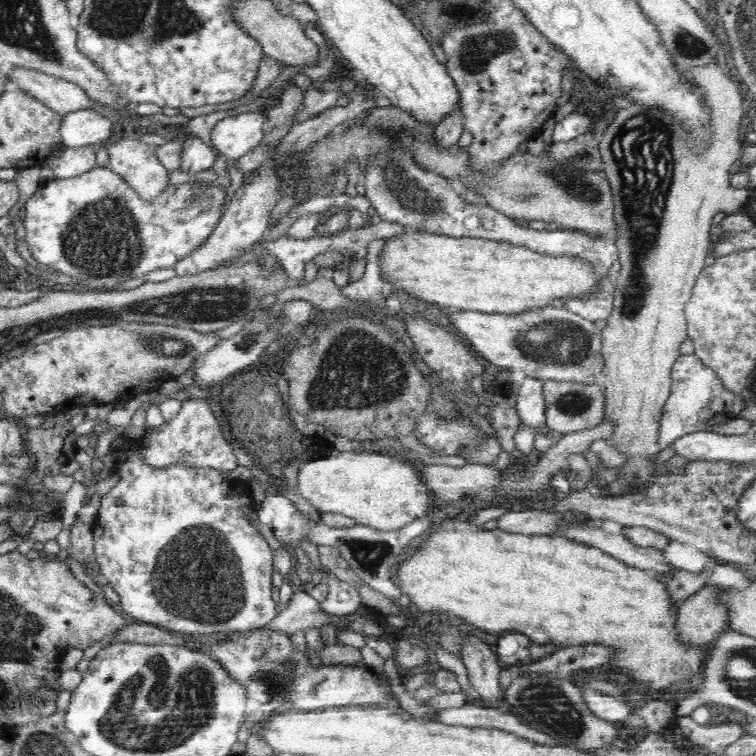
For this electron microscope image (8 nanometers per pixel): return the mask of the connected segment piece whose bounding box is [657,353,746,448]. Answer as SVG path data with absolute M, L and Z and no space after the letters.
M695 353L680 355L674 363L671 375L672 392L664 406L657 430L657 443L660 448L674 444L686 434L711 431L714 425L740 417L746 407L744 402L723 388L715 372L704 366Z

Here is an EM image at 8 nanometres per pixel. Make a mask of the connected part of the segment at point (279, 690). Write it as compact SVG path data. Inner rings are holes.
M254 630L254 631L249 631L246 634L239 634L239 636L233 641L233 642L226 642L223 644L218 644L215 646L212 646L210 644L208 645L203 645L200 649L198 649L200 652L205 652L205 654L210 654L213 656L213 658L218 659L222 665L225 666L225 668L246 688L247 691L247 698L246 698L246 717L249 717L251 715L251 718L253 720L251 721L249 726L246 725L246 727L253 727L252 723L253 721L260 721L262 720L262 717L259 715L259 717L253 716L253 713L260 709L261 706L267 706L271 701L276 699L278 696L282 694L282 699L283 703L288 702L291 704L291 707L293 710L299 710L299 711L316 711L318 709L323 709L324 707L327 706L344 706L344 705L362 705L362 704L368 704L368 703L380 703L380 704L385 704L384 700L388 699L389 696L392 695L392 690L390 690L390 685L388 683L388 676L384 674L384 676L380 676L376 674L374 671L372 671L369 667L365 666L326 666L325 664L320 664L318 666L312 664L310 662L310 658L306 656L303 652L300 652L300 650L297 650L294 644L292 644L291 640L288 639L288 637L284 637L284 635L280 633L264 633L262 630ZM262 668L264 668L264 673L265 673L265 679L264 681L260 680L260 676L262 676Z

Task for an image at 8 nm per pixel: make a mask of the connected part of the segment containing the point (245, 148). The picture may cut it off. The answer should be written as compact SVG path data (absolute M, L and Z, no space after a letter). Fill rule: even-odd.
M258 110L242 112L219 120L211 131L210 140L230 164L262 145L267 118Z

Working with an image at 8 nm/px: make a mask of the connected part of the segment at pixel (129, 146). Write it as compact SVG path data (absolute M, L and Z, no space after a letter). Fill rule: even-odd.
M122 138L110 146L107 167L134 187L145 200L156 198L168 184L168 170L161 164L154 144L142 138Z

